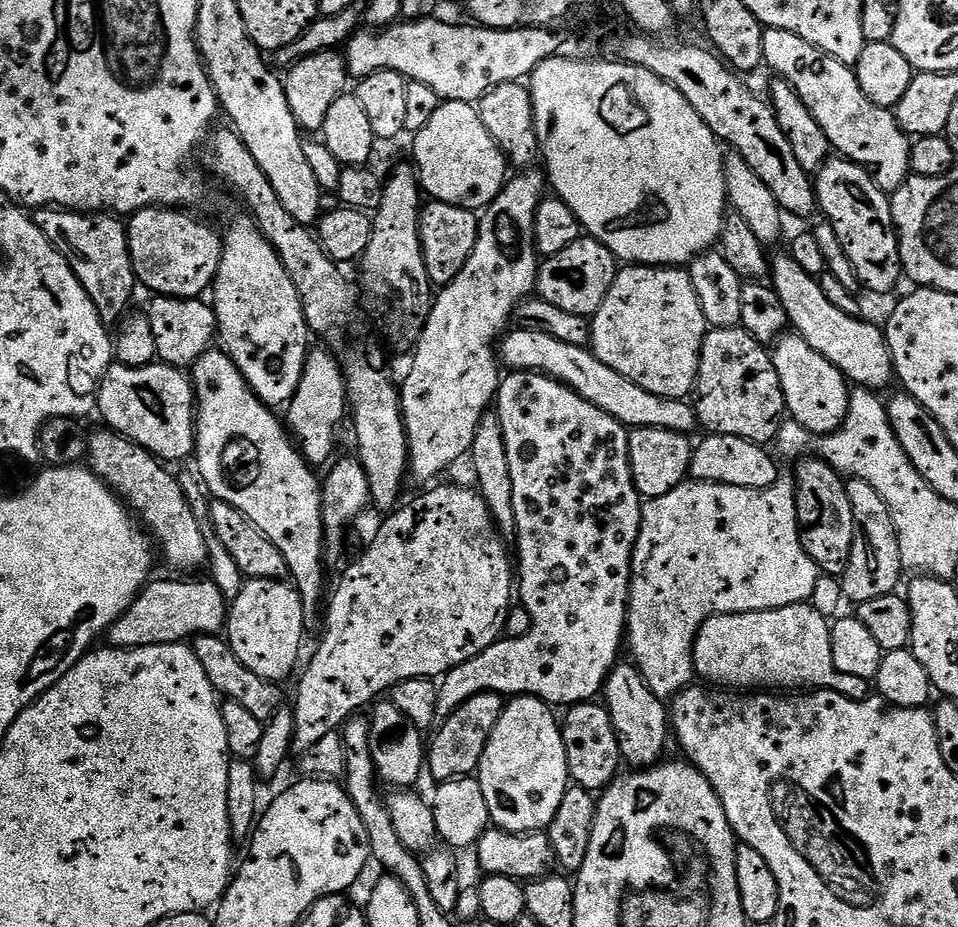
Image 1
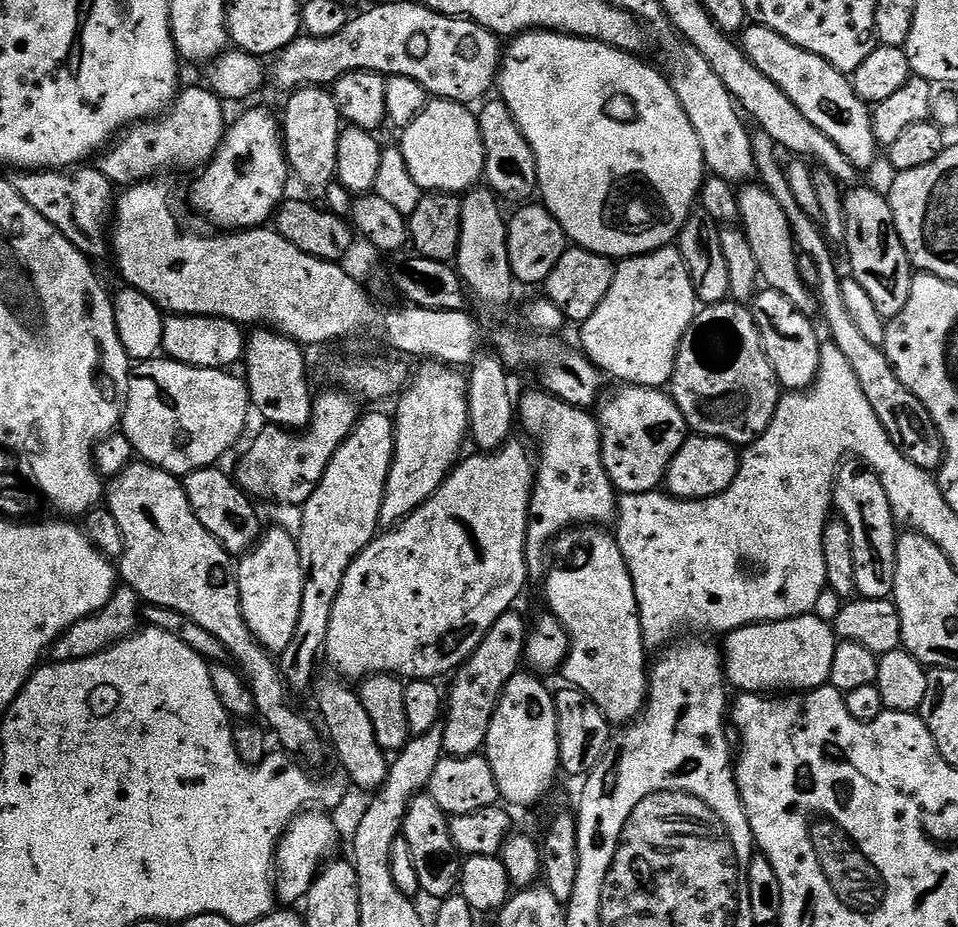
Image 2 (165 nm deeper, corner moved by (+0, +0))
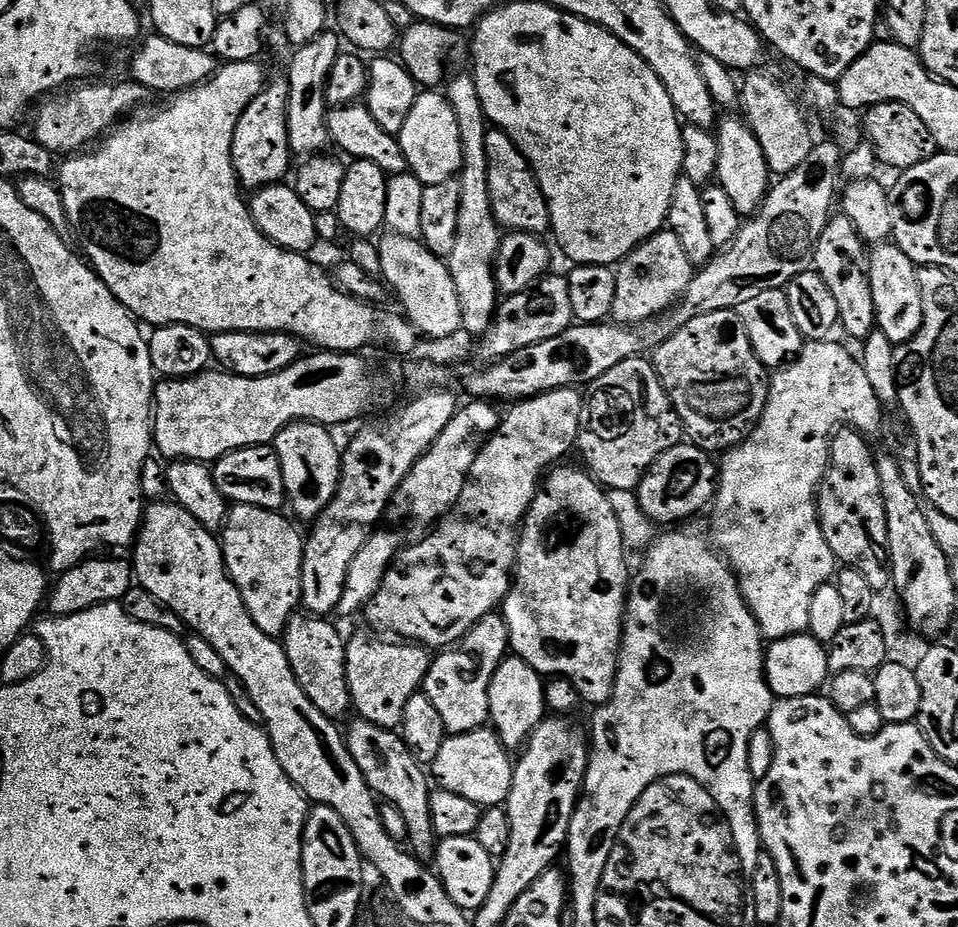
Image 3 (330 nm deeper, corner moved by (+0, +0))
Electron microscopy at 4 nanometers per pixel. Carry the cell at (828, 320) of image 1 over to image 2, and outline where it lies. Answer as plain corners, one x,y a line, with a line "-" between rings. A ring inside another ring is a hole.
748,182
739,189
740,219
739,223
744,229
746,238
750,242
750,250
754,250
754,258
758,258
760,275
763,283
773,292
781,292
799,312
815,313
818,301
813,289
805,284
800,277
800,271
796,265
798,249
792,238
790,222
786,222
786,214
782,214
782,206
759,183

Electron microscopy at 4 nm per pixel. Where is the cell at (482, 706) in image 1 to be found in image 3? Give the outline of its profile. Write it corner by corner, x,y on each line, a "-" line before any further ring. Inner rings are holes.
489,614
476,623
459,644
441,651
433,659
422,690
430,702
434,702
438,714
442,714
442,722
451,735
473,732
489,723
490,682
509,652
508,627
503,615

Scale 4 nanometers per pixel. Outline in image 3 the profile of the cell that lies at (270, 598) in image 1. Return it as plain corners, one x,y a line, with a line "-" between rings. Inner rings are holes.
237,504
228,513
228,523
222,533
224,564
228,567
228,577
238,586
238,594
242,594
242,602
246,602
246,610
250,610
250,618
268,636
283,637
286,626
292,616
297,615
301,607
302,594
302,558
304,557
305,537
284,517
285,513
270,508
259,508
249,504

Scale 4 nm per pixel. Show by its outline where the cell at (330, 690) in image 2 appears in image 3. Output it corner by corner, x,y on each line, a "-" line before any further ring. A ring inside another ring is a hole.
297,614
290,618
282,643
284,653
298,678
298,686
331,720
339,721
340,716
353,711
352,691
346,678
346,636
332,625
331,619
311,614

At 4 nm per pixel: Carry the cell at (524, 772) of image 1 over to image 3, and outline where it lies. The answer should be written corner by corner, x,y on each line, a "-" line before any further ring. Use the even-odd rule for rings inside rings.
515,654
509,655
498,666
490,682
490,724
499,734
505,748
523,749
532,732
546,719
545,683
545,677
535,672
522,657

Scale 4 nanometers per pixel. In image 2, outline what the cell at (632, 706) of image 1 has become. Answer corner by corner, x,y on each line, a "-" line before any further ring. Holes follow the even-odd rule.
573,526
556,537
550,552
556,555
556,561
553,564
551,561
542,580
544,600
548,603
547,611
566,629
570,637
568,656
562,665
563,683
591,698
609,724
627,726
643,713
644,703
648,700
650,659
644,647
640,611
626,558
622,558
622,550
615,535
604,526

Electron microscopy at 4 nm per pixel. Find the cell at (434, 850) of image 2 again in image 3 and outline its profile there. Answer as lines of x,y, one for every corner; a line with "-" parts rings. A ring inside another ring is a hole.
357,716
351,720
353,721
344,732
345,740
351,756
358,763
359,770
367,780
368,788
373,795
401,811
407,826
407,841
413,855
422,861
431,861
435,857
438,837
431,819
432,784
427,771
414,758
401,733
395,729
375,726
369,720

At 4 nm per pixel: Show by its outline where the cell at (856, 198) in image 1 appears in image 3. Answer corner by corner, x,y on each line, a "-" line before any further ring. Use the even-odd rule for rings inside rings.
881,242
871,249
868,258
870,288
874,294
876,328
894,345
905,344
918,334
924,321
922,290
918,286
918,266
892,242

